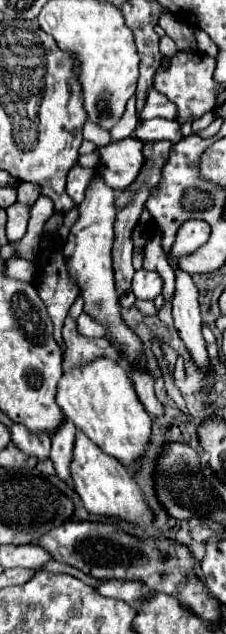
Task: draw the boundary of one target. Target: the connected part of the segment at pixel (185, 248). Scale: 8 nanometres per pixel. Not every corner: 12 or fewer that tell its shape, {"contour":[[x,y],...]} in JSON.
{"contour":[[185,222],[171,256],[195,252],[209,238],[207,222]]}

